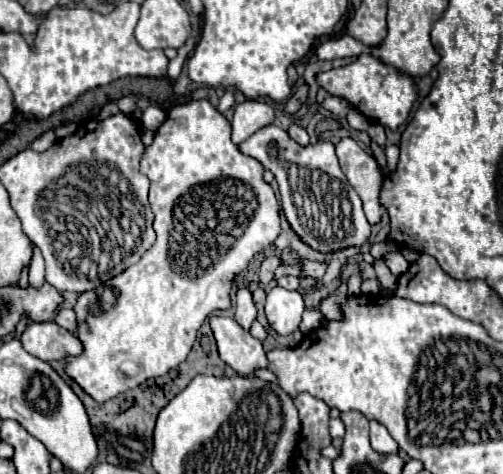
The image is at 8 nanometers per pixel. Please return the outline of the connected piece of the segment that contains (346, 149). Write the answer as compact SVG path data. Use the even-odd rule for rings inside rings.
M352 137L340 139L336 145L336 155L344 175L350 185L356 189L364 203L364 213L368 221L374 225L380 221L384 207L378 201L378 193L382 187L382 173L378 171L378 163L372 155L368 155Z

